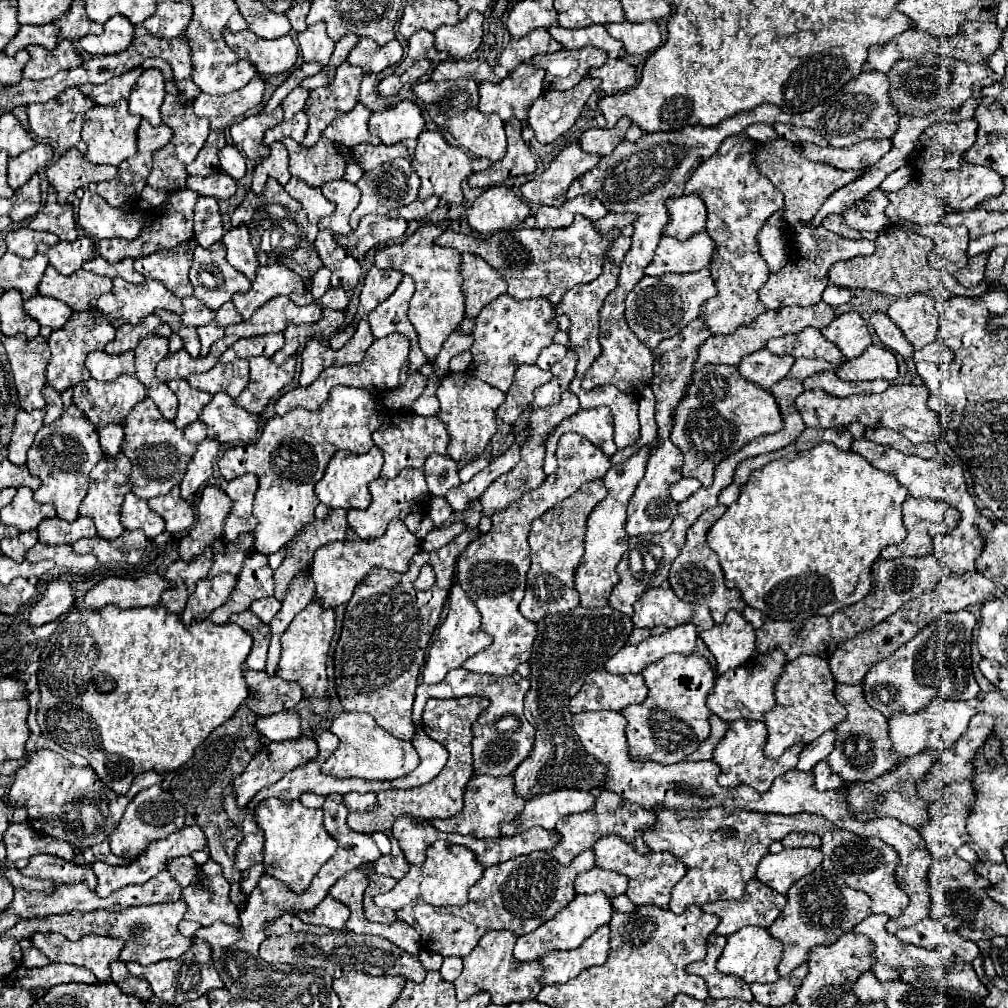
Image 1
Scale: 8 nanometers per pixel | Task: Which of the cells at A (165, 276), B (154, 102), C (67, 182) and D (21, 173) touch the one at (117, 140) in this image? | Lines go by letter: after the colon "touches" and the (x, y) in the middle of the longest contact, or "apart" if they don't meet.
A: apart
B: touches (130, 112)
C: touches (98, 163)
D: apart

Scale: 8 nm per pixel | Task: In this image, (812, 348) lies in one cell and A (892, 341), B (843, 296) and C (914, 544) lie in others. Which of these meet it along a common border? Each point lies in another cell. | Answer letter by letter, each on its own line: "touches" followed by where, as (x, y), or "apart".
A: apart
B: apart
C: apart

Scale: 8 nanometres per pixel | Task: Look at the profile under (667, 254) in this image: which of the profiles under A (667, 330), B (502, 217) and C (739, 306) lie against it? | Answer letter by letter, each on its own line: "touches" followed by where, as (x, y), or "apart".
A: touches (676, 273)
B: apart
C: touches (713, 246)

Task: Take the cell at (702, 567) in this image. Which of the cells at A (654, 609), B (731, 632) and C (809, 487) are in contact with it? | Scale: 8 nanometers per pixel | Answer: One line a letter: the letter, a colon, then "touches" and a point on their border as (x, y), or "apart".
A: touches (692, 603)
B: touches (726, 615)
C: touches (719, 562)

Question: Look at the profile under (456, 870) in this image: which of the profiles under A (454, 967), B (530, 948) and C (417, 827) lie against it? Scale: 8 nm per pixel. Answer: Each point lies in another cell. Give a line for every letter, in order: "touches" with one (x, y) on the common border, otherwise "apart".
A: apart
B: apart
C: touches (426, 854)

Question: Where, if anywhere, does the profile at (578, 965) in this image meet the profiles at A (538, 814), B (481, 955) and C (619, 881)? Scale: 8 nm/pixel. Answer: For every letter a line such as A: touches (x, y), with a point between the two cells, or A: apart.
A: apart
B: touches (540, 973)
C: apart

